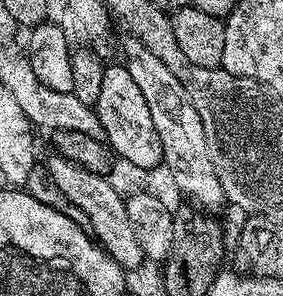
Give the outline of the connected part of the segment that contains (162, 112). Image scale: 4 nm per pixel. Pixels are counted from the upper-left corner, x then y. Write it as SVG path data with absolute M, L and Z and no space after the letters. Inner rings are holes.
M127 35L122 44L124 63L128 74L132 74L136 86L140 86L140 94L144 94L144 102L148 102L148 110L152 113L152 122L156 126L156 134L160 134L162 147L162 164L170 171L174 184L187 196L189 203L199 210L214 214L222 208L223 192L220 190L216 170L208 154L208 138L204 138L200 114L196 106L192 106L190 96L180 86L180 78L148 50L135 36ZM217 210L217 211L216 211Z

